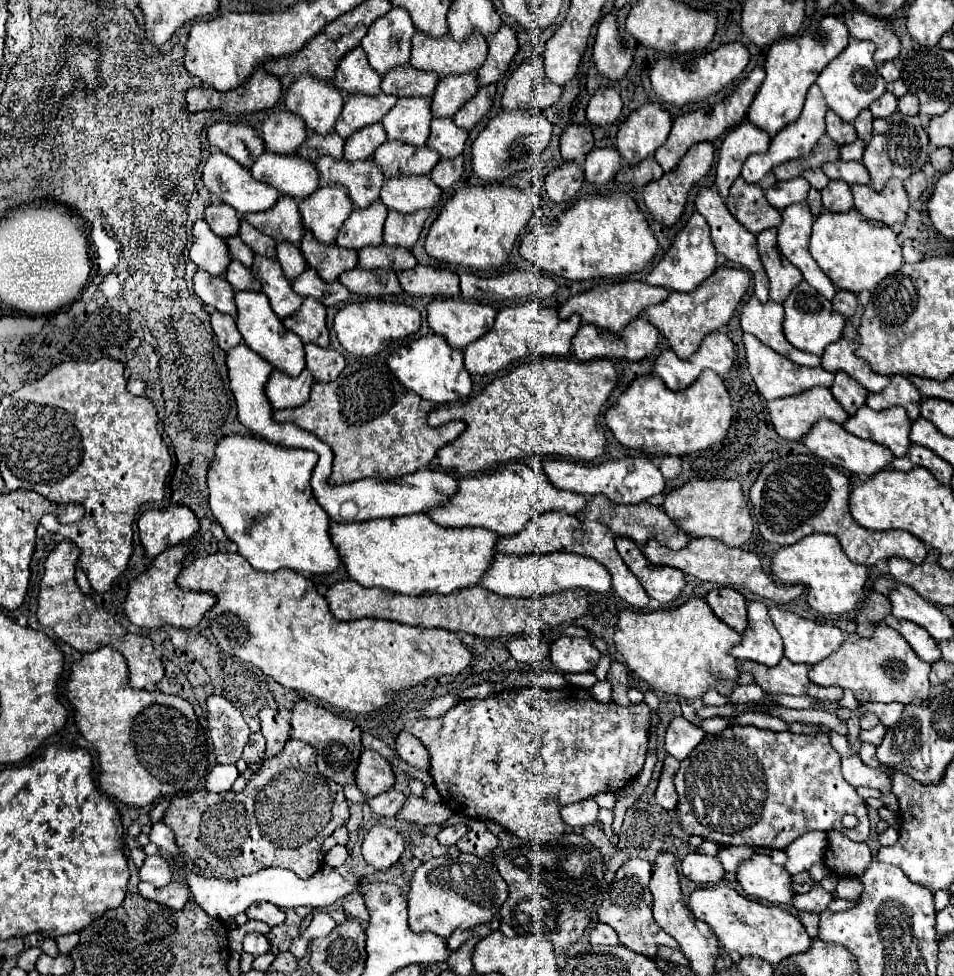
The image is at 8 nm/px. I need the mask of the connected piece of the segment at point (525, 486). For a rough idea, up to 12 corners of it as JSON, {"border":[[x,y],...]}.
{"border":[[510,462],[458,480],[430,512],[448,528],[516,536],[538,514],[576,516],[586,498]]}

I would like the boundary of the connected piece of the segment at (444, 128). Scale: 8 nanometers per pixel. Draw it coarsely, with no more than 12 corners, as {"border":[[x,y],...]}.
{"border":[[434,118],[428,148],[452,160],[468,134],[450,118]]}

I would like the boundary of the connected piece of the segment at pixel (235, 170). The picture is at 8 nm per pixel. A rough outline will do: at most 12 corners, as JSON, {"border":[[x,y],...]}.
{"border":[[214,152],[202,182],[240,214],[276,204],[272,186]]}

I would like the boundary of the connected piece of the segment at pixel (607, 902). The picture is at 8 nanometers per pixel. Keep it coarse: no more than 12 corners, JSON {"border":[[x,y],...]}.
{"border":[[652,864],[620,866],[598,920],[620,944],[656,958],[676,940],[652,918]]}

